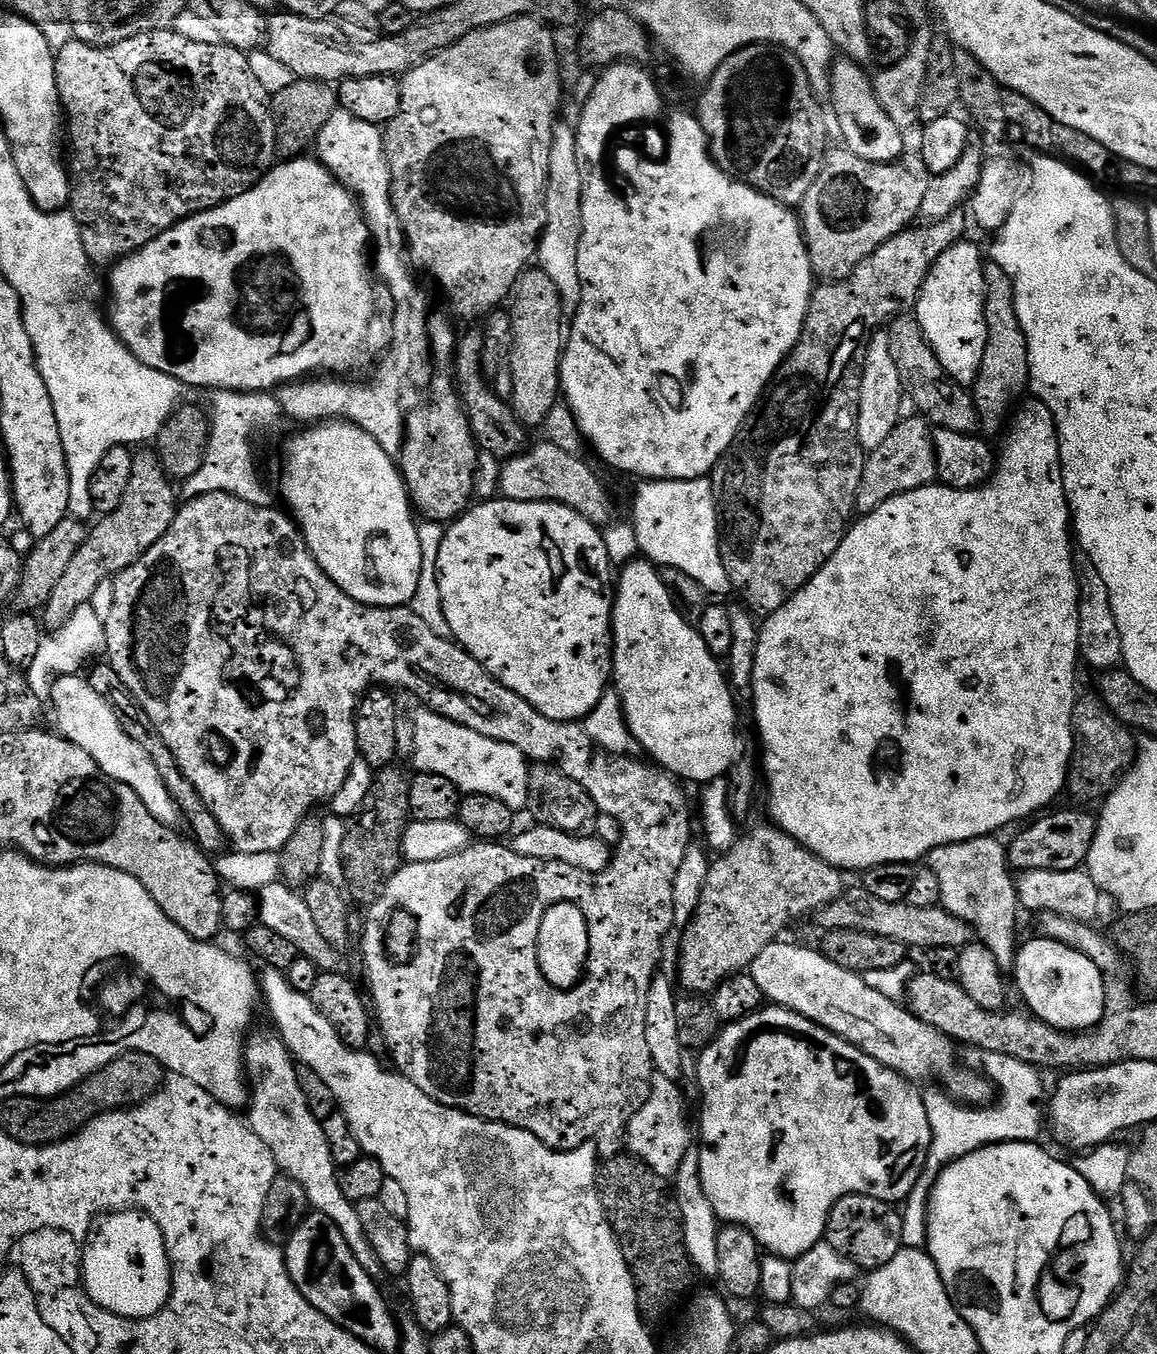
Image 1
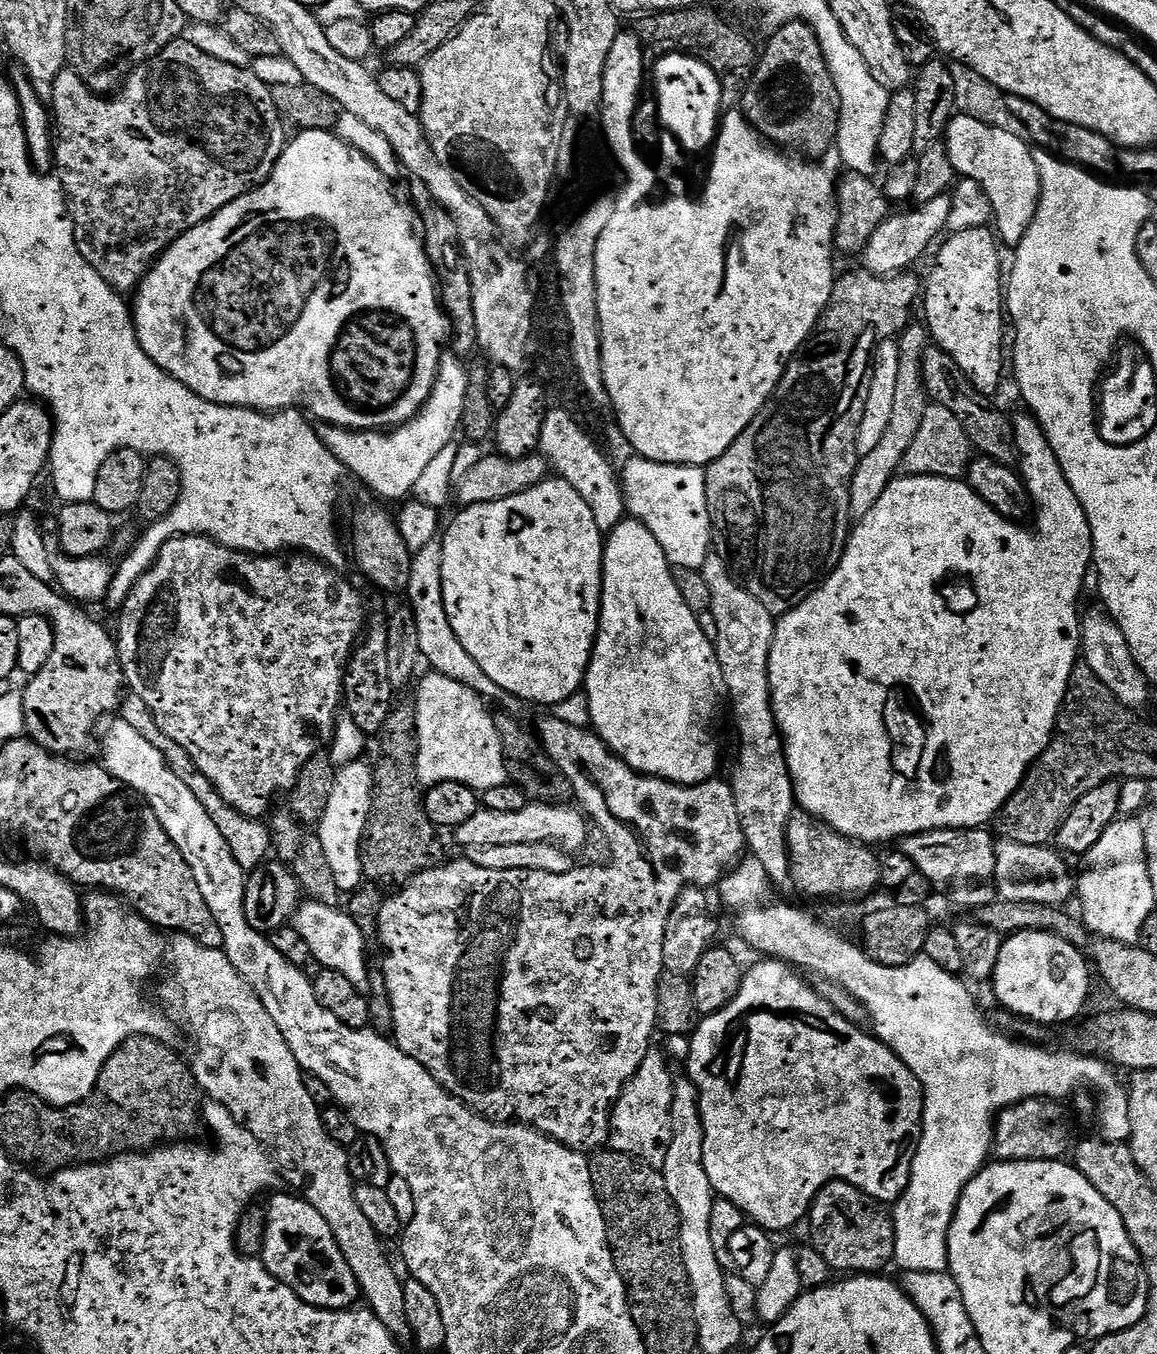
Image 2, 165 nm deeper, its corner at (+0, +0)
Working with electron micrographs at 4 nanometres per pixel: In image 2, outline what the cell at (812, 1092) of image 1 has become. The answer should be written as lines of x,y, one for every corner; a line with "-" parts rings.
767,958
759,961
761,964
756,964
753,968
749,967
744,974
744,981
738,990
738,994
734,994
734,998
724,1009
720,1012
715,1012
712,1016
703,1017
699,1024
692,1032
688,1044
688,1069
686,1075
688,1079
694,1082
694,1086
700,1095
700,1114
702,1116
702,1130
704,1131
704,1141
702,1142
702,1162
706,1166
706,1178
710,1178
710,1186
713,1193
721,1200
729,1200
734,1202
734,1206
738,1206
738,1210
744,1212
745,1217
755,1227
763,1228
769,1234
777,1234
776,1232
784,1232
787,1228
792,1228
796,1223
803,1221
807,1217
808,1210
811,1208
814,1198
822,1190
822,1186
826,1186
832,1180
841,1180
855,1188
861,1188
866,1194
870,1194
870,1198
881,1202
895,1202
902,1193
906,1190
908,1179
910,1178
910,1170
912,1169
912,1159
916,1153
916,1143
920,1140
920,1127
924,1121
924,1091
920,1088
918,1078
914,1078
914,1074
910,1069
903,1064
895,1054
892,1053
891,1048
887,1048
882,1041
876,1039
871,1031
860,1029
859,1023
848,1020
835,1008
828,999
819,991
816,992
803,980
805,977
801,975
797,969
793,968
791,964
785,964
782,960
770,960

